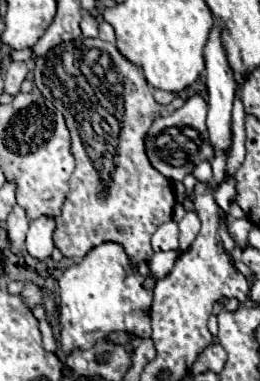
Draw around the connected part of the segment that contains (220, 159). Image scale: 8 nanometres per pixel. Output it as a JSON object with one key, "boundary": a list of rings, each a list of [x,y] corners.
{"boundary":[[[217,155],[213,157],[211,161],[211,167],[213,167],[213,179],[211,179],[211,187],[215,189],[219,183],[221,183],[221,177],[223,177],[223,167],[225,167],[225,157],[223,155]]]}

